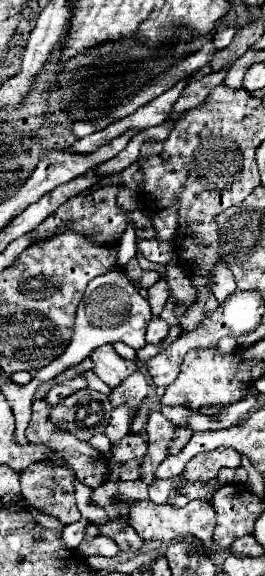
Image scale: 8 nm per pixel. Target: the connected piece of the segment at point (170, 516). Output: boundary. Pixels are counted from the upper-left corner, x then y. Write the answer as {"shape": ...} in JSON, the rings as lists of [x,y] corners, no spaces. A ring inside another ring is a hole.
{"shape":[[[138,500],[134,502],[134,508],[130,510],[128,524],[142,536],[142,538],[154,538],[154,540],[164,540],[172,542],[178,538],[198,538],[204,544],[206,554],[216,552],[216,542],[214,542],[214,526],[216,526],[216,516],[214,508],[206,500],[190,500],[184,508],[174,508],[172,504],[154,504],[152,500]]]}

